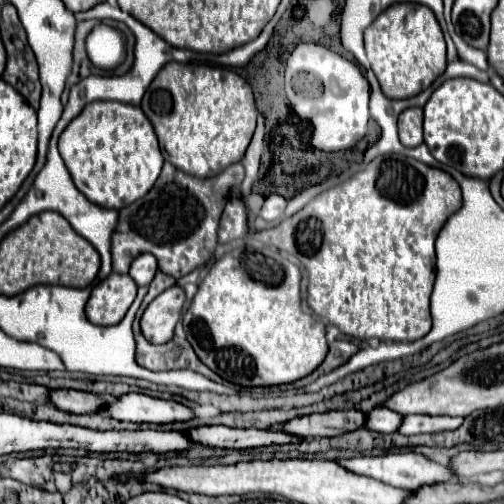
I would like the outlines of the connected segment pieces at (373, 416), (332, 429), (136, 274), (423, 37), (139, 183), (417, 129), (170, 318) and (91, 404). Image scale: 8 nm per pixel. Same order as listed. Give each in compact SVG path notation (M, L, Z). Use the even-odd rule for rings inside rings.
M376 407L366 415L366 429L378 431L378 433L392 433L398 429L400 421L402 421L402 415L396 415L394 411L384 407Z
M326 411L294 417L282 425L278 425L288 435L298 435L300 439L316 439L316 437L336 437L346 431L354 431L364 427L364 413L352 411Z
M142 253L134 259L134 263L130 265L130 277L136 281L136 285L150 285L150 281L154 279L158 271L156 259L150 253Z
M394 3L364 31L364 45L370 67L384 95L390 99L406 99L418 95L420 91L430 87L432 81L446 69L446 43L442 37L442 29L434 15L428 17L430 23L426 23L416 3ZM414 11L418 17L416 21ZM408 17L410 23L406 21Z
M94 101L86 105L62 131L58 151L78 191L92 203L108 209L122 209L146 195L164 163L148 117L140 107L120 101Z
M408 107L398 117L400 143L406 147L416 147L422 143L422 109Z
M174 285L160 293L144 311L140 319L140 329L150 343L166 343L174 335L174 327L180 319L180 309L184 305L184 291Z
M50 389L50 401L54 407L68 413L90 413L100 411L104 401L92 393L76 391L76 389Z

